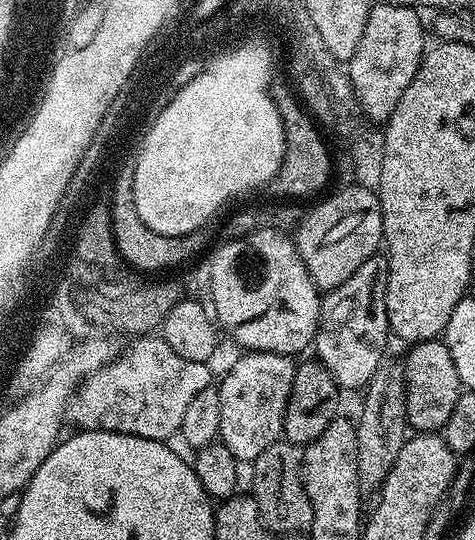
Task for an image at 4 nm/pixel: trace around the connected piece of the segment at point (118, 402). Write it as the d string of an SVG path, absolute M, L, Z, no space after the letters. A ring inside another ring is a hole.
M139 336L132 342L135 343L124 354L122 351L106 366L82 379L69 406L70 421L72 418L79 430L104 430L149 440L174 439L193 396L212 385L212 367L177 356L162 336Z

